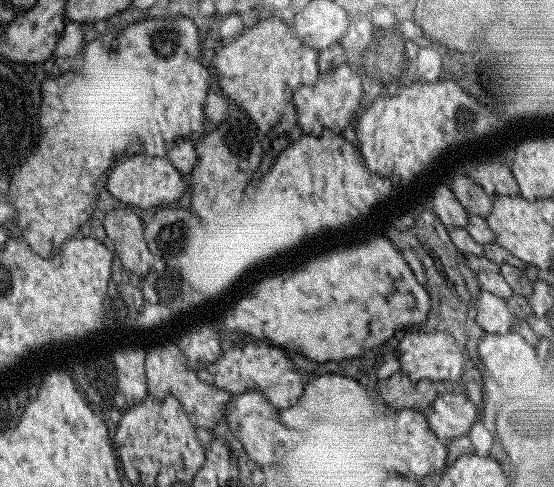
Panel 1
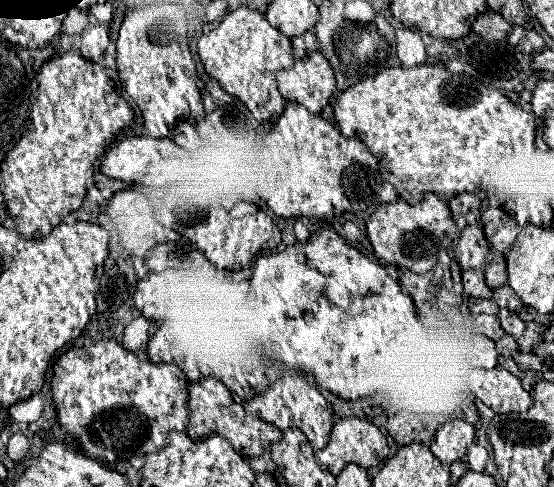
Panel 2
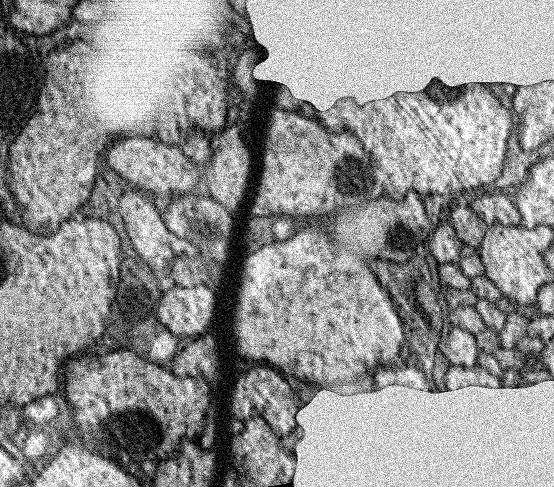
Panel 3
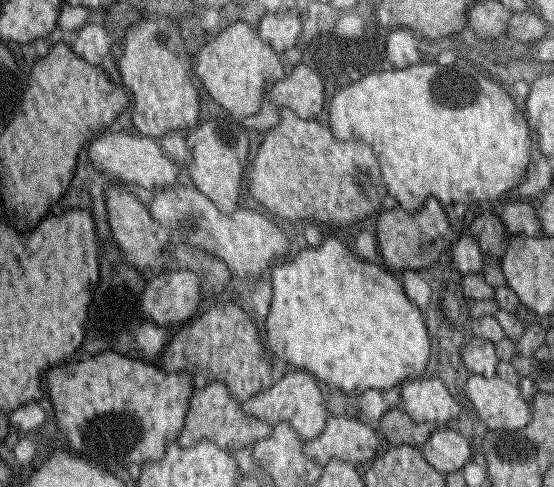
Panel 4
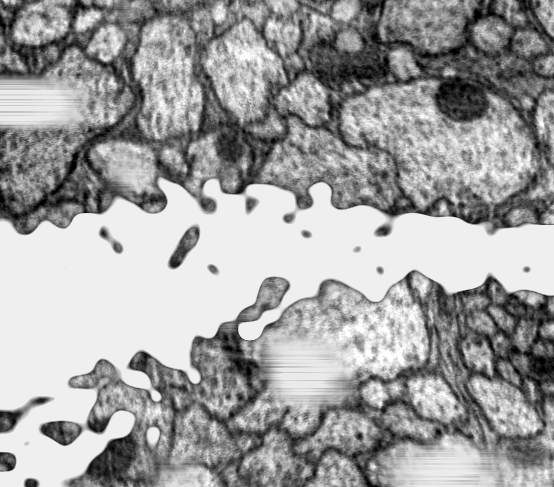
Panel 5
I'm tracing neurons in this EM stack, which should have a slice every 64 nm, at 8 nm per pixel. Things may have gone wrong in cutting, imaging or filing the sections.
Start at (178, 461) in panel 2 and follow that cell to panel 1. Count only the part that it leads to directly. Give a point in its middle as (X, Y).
(151, 448)

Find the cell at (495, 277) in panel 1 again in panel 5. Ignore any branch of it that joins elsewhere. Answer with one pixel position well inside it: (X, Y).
(480, 323)

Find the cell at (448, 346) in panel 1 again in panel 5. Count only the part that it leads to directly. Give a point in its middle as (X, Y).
(432, 399)

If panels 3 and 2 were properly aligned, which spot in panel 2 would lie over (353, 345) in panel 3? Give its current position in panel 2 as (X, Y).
(382, 356)

